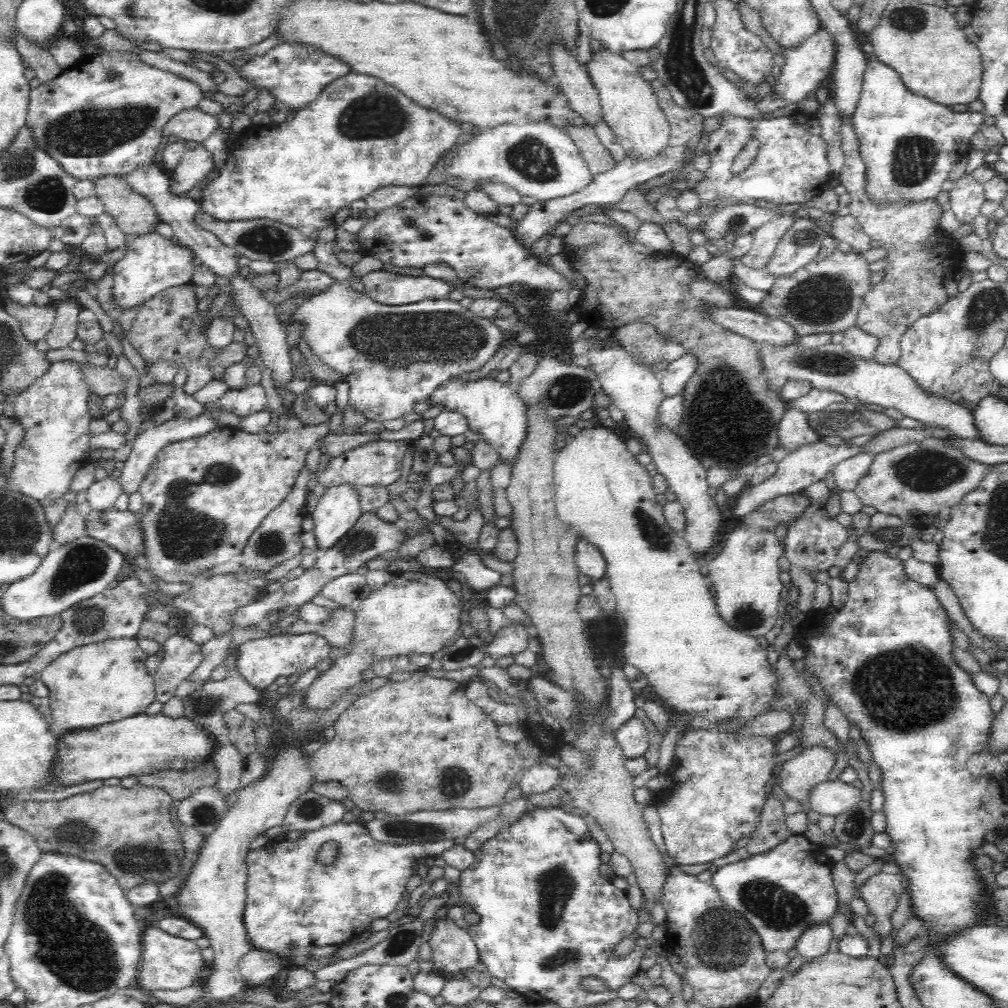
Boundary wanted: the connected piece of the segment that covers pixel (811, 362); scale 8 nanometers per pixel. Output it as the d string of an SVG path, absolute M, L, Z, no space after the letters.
M833 343L818 349L801 348L799 344L782 347L763 344L759 348L765 373L769 378L787 376L790 379L807 380L813 388L844 395L851 401L896 409L899 417L906 416L912 420L920 420L929 427L944 429L952 438L985 442L974 422L971 409L962 407L941 394L926 392L918 381L897 364L883 365L873 359L859 358L848 353L841 344Z

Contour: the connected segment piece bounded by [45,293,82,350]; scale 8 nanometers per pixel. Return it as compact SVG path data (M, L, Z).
M71 293L56 309L56 316L50 329L45 336L48 349L57 350L69 346L70 342L76 340L78 330L78 315L82 309L81 303Z

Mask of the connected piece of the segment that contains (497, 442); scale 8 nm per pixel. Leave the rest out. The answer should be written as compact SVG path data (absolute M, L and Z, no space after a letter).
M461 377L451 378L441 384L430 396L433 406L461 412L469 422L469 430L480 435L484 443L498 453L500 461L513 469L528 434L527 408L508 383L490 378L464 382Z

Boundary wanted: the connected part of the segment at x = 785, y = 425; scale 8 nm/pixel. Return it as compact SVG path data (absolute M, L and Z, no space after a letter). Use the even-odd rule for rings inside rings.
M788 401L785 414L779 422L779 445L786 446L789 452L800 446L822 440L819 434L812 430L806 412L802 412L792 401Z

